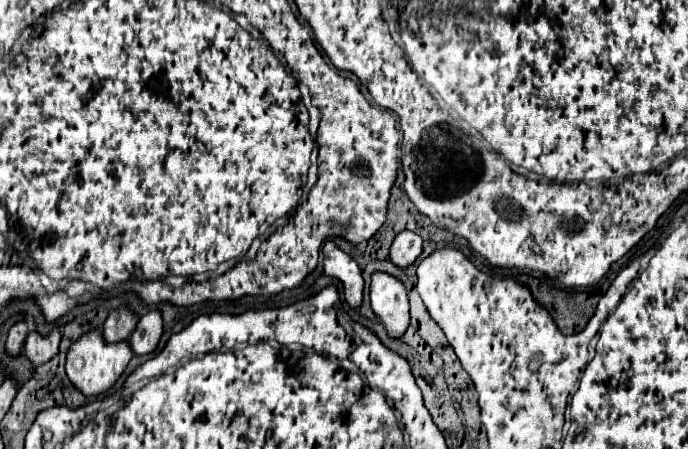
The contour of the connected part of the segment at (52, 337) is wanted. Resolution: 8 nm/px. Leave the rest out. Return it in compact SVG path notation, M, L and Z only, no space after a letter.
M55 325L49 335L41 335L37 329L29 333L23 345L23 353L33 361L33 365L41 365L49 361L57 351L59 351L59 341L61 341L61 327Z

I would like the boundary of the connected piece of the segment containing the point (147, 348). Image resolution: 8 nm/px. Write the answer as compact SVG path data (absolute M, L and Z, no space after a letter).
M153 309L153 311L145 313L145 315L139 319L133 335L129 337L129 339L131 339L131 349L133 349L133 353L137 353L137 355L147 355L147 353L155 351L155 347L157 347L157 343L159 343L159 339L161 339L161 333L163 333L161 311Z

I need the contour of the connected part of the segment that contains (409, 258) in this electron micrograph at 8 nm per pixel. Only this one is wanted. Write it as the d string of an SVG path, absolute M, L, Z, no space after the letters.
M405 229L393 239L389 257L397 267L407 267L419 257L419 253L421 253L421 237Z

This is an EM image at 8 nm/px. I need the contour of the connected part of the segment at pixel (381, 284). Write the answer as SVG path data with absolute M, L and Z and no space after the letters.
M385 273L371 275L371 307L391 337L401 337L409 325L409 299L403 281Z

